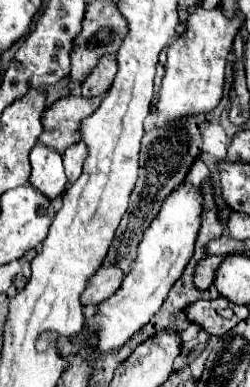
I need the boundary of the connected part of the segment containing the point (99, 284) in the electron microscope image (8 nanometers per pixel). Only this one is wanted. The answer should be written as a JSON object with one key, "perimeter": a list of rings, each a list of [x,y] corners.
{"perimeter":[[[101,266],[91,278],[89,284],[81,296],[81,304],[101,304],[103,300],[107,300],[109,296],[113,296],[113,292],[119,290],[123,282],[123,272],[117,266]]]}

